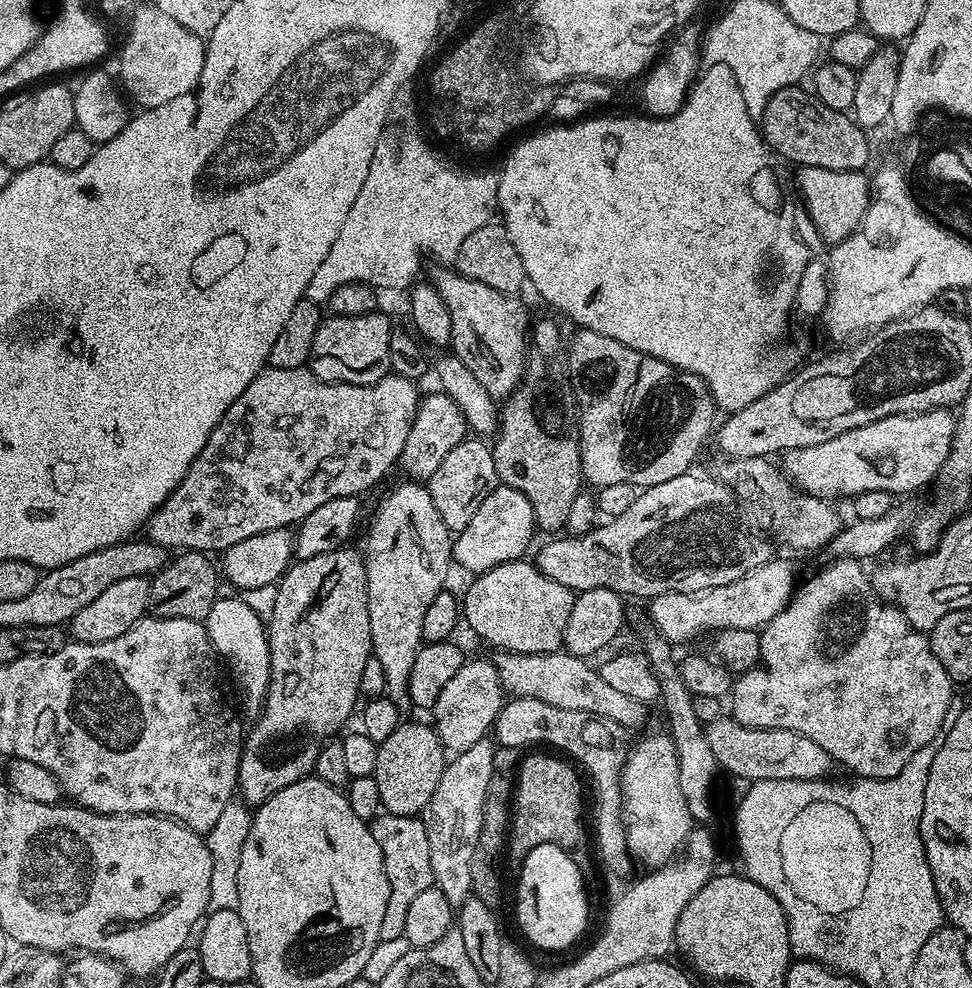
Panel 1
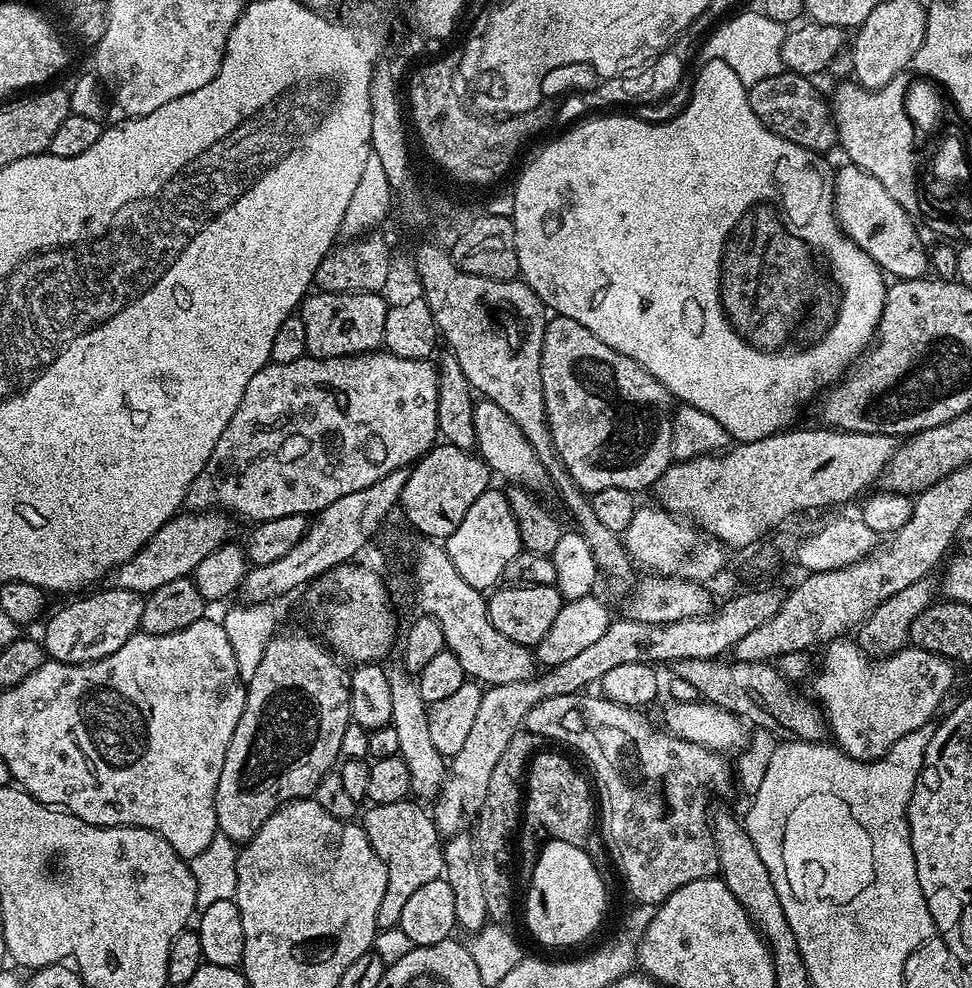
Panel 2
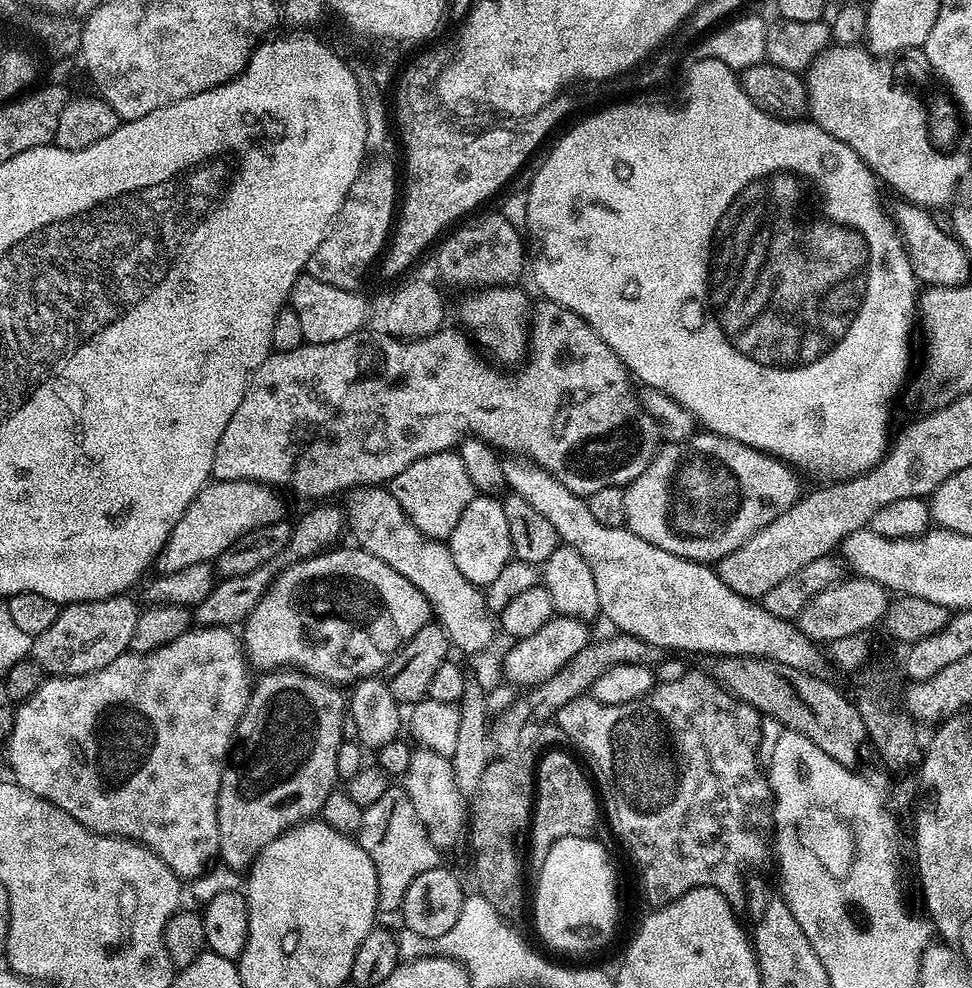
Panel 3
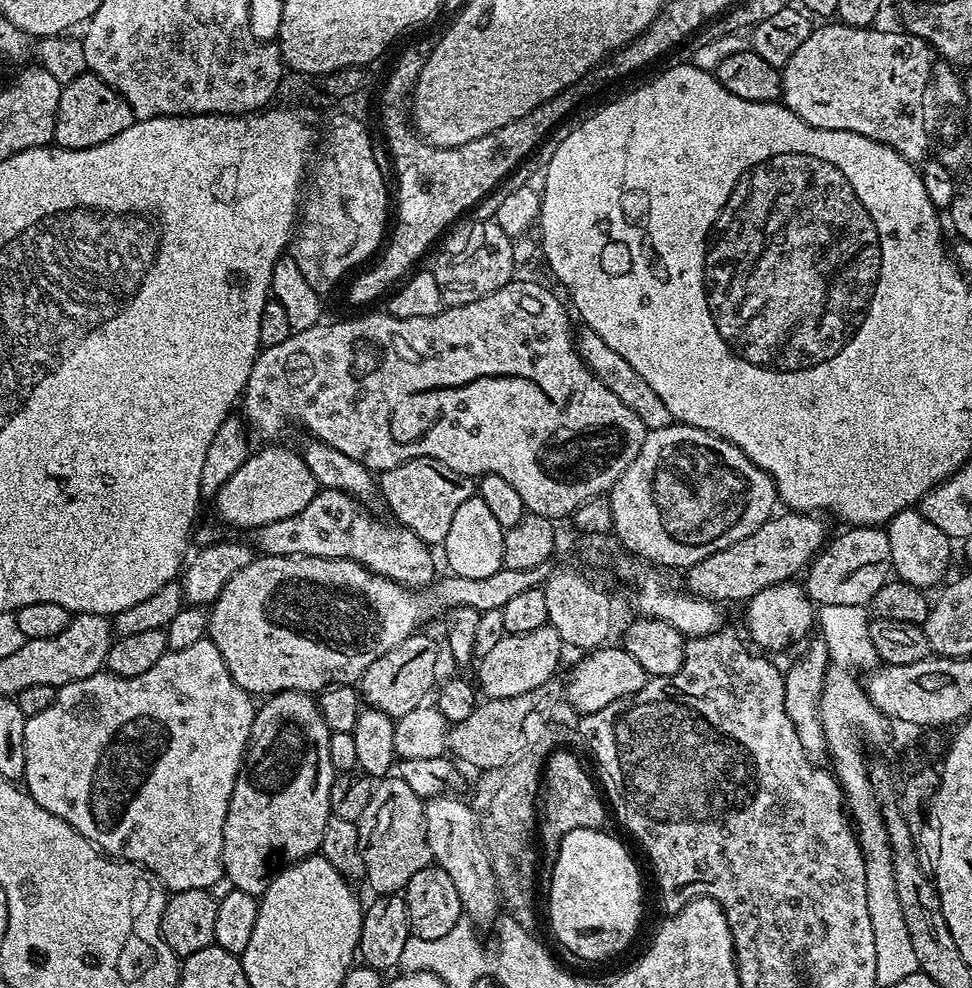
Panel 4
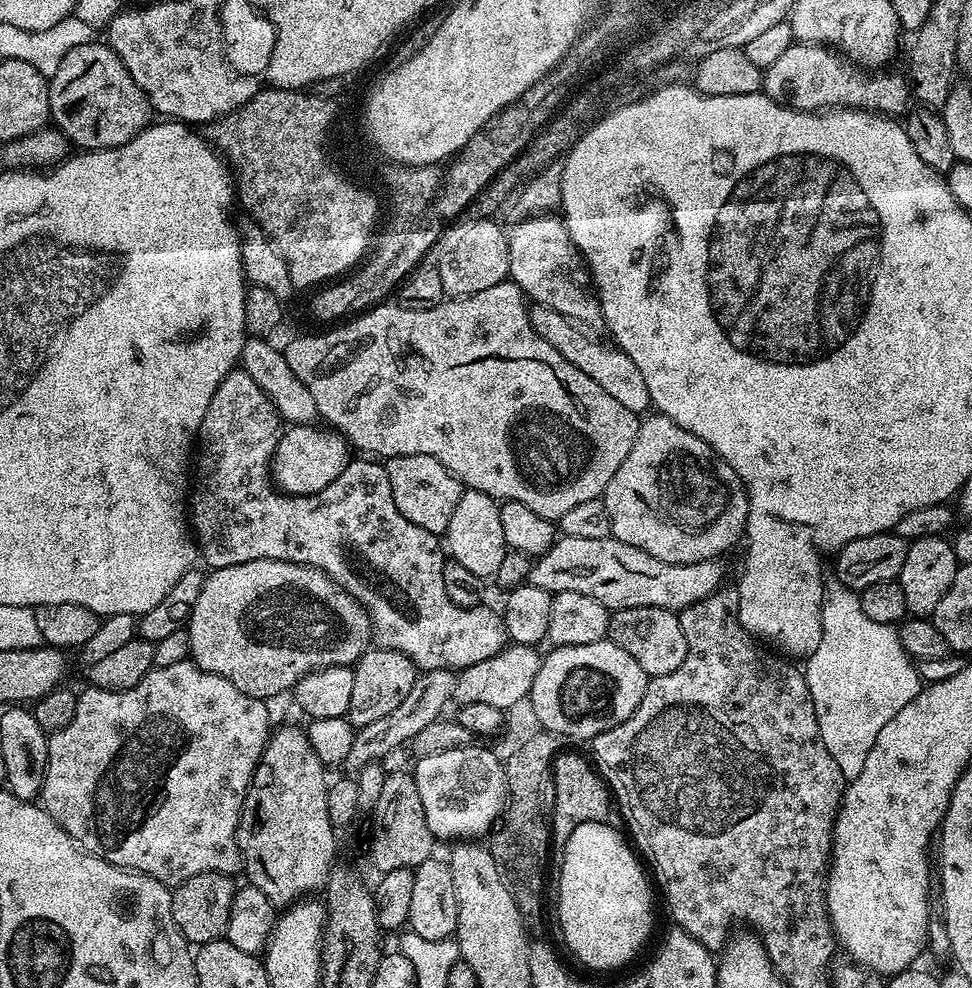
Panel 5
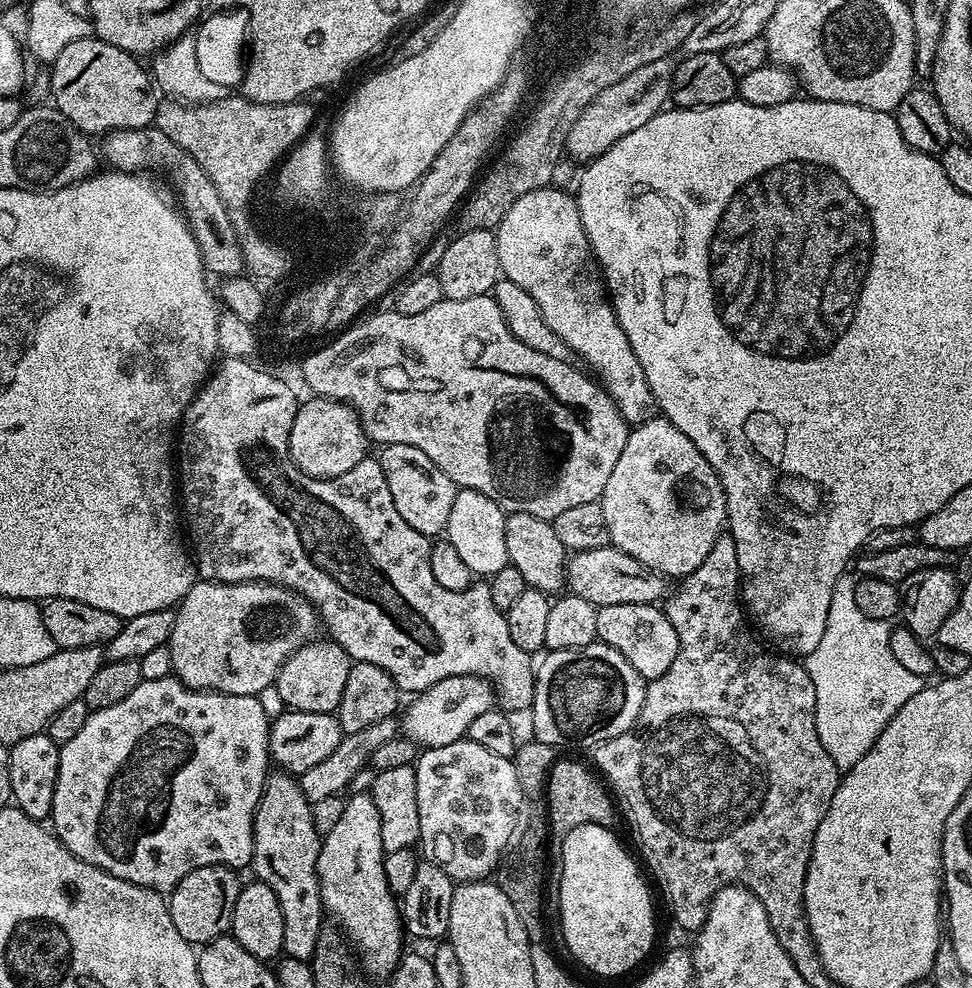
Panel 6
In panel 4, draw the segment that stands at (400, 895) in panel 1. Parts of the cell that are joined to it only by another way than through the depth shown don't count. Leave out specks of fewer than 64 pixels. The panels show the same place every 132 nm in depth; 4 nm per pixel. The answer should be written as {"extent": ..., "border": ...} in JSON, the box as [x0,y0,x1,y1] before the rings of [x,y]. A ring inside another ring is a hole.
{"extent":[356,774,433,894],"border":[[[389,774],[373,787],[372,797],[362,810],[356,825],[362,861],[365,863],[366,884],[376,894],[400,894],[418,870],[433,863],[426,838],[425,801],[402,778]]]}

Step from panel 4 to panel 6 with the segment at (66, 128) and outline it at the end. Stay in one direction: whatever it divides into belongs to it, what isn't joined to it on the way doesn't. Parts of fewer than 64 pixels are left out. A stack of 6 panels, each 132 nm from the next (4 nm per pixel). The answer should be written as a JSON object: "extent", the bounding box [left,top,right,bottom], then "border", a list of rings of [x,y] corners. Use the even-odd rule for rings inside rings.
{"extent":[50,36,158,134],"border":[[[84,36],[78,41],[70,42],[55,61],[50,64],[52,70],[52,96],[54,106],[67,118],[78,131],[85,134],[100,132],[107,134],[119,128],[147,128],[155,121],[158,107],[157,89],[149,69],[144,68],[139,59],[131,52],[118,46],[110,46],[110,42],[97,40],[92,36]]]}

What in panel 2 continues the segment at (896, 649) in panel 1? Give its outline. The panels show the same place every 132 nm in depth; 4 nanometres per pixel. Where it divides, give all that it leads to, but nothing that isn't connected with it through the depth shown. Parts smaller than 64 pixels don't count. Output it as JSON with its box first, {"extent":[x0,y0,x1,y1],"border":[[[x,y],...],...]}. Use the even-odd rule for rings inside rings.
{"extent":[811,638,953,760],"border":[[[852,638],[831,640],[823,649],[824,661],[819,661],[820,673],[811,677],[811,695],[818,701],[827,719],[831,739],[835,747],[855,760],[881,760],[906,734],[925,727],[928,719],[940,708],[944,695],[952,688],[953,661],[938,654],[930,654],[921,648],[905,646],[893,656],[873,658],[860,649]]]}

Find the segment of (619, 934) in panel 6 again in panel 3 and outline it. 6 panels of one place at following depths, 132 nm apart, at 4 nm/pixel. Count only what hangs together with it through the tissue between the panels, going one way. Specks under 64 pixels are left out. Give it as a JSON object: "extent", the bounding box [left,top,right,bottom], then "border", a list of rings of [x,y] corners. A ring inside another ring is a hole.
{"extent":[530,836,620,952],"border":[[[571,836],[562,838],[550,846],[550,854],[546,854],[540,861],[540,877],[536,880],[536,897],[530,900],[530,916],[536,919],[536,932],[552,948],[557,948],[560,952],[592,952],[595,948],[600,948],[612,936],[612,931],[616,928],[616,915],[620,908],[616,905],[616,872],[612,869],[612,860],[608,857],[608,852],[592,836]]]}

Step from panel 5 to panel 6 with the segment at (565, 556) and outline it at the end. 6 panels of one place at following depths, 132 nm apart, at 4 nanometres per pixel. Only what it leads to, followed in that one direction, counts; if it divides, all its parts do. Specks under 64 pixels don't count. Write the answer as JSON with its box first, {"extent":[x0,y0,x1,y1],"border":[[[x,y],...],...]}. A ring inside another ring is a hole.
{"extent":[566,547,666,605],"border":[[[614,547],[606,548],[583,548],[581,552],[571,553],[566,560],[566,588],[571,595],[586,598],[586,602],[594,605],[601,604],[656,604],[663,601],[666,596],[664,592],[665,577],[659,572],[650,570],[650,566],[642,566],[638,558],[630,558],[622,550]]]}

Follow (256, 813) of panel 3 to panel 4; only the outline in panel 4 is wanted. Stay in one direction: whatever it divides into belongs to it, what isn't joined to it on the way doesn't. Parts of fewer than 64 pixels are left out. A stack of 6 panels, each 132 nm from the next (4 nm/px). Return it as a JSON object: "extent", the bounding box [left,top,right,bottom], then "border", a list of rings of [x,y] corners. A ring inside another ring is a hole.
{"extent":[222,692,338,898],"border":[[[276,692],[267,697],[256,709],[252,735],[234,782],[234,794],[230,794],[226,826],[222,830],[222,862],[225,877],[233,882],[234,888],[259,898],[268,889],[274,870],[319,853],[322,834],[326,834],[326,822],[333,816],[330,790],[338,773],[330,762],[332,733],[328,731],[326,718],[322,718],[315,695]]]}

